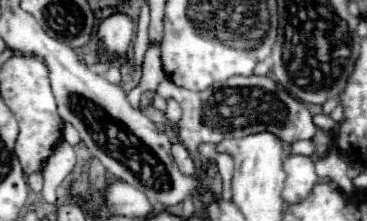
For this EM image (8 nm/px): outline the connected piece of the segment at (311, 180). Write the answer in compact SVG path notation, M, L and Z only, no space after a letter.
M287 156L283 162L283 170L287 174L283 200L287 204L299 204L307 198L309 190L317 184L317 174L313 168L313 160L309 156Z

